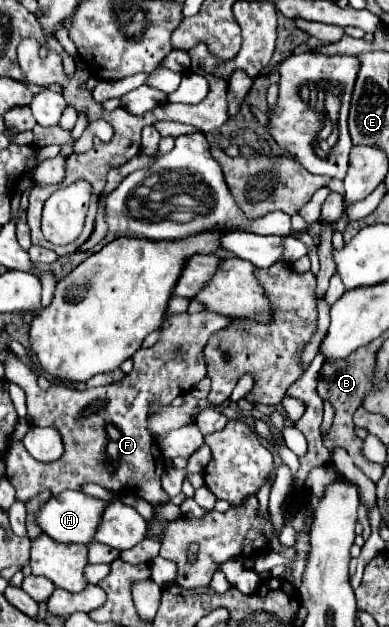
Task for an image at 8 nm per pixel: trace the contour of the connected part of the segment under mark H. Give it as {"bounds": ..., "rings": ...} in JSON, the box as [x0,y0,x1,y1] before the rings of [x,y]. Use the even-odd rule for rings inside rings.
{"bounds":[36,490,120,544],"rings":[[[64,490],[58,496],[52,496],[38,512],[36,522],[40,524],[42,532],[52,536],[58,542],[76,542],[76,544],[90,544],[94,540],[94,532],[98,530],[98,524],[102,520],[102,512],[112,502],[118,502],[120,496],[112,494],[110,500],[102,500],[98,496],[88,496],[78,490]]]}

